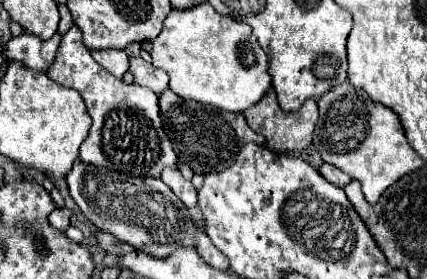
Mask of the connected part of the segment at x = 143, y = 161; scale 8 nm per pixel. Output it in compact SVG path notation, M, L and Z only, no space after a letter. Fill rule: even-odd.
M71 26L71 30L63 34L57 60L49 68L47 76L59 86L77 90L83 96L87 114L93 120L89 136L81 144L79 154L81 162L111 168L133 176L151 178L159 178L165 166L177 166L173 146L161 128L157 94L151 92L149 88L139 88L137 84L123 84L123 80L115 78L111 72L101 68L91 58L89 48L85 48L79 28Z

